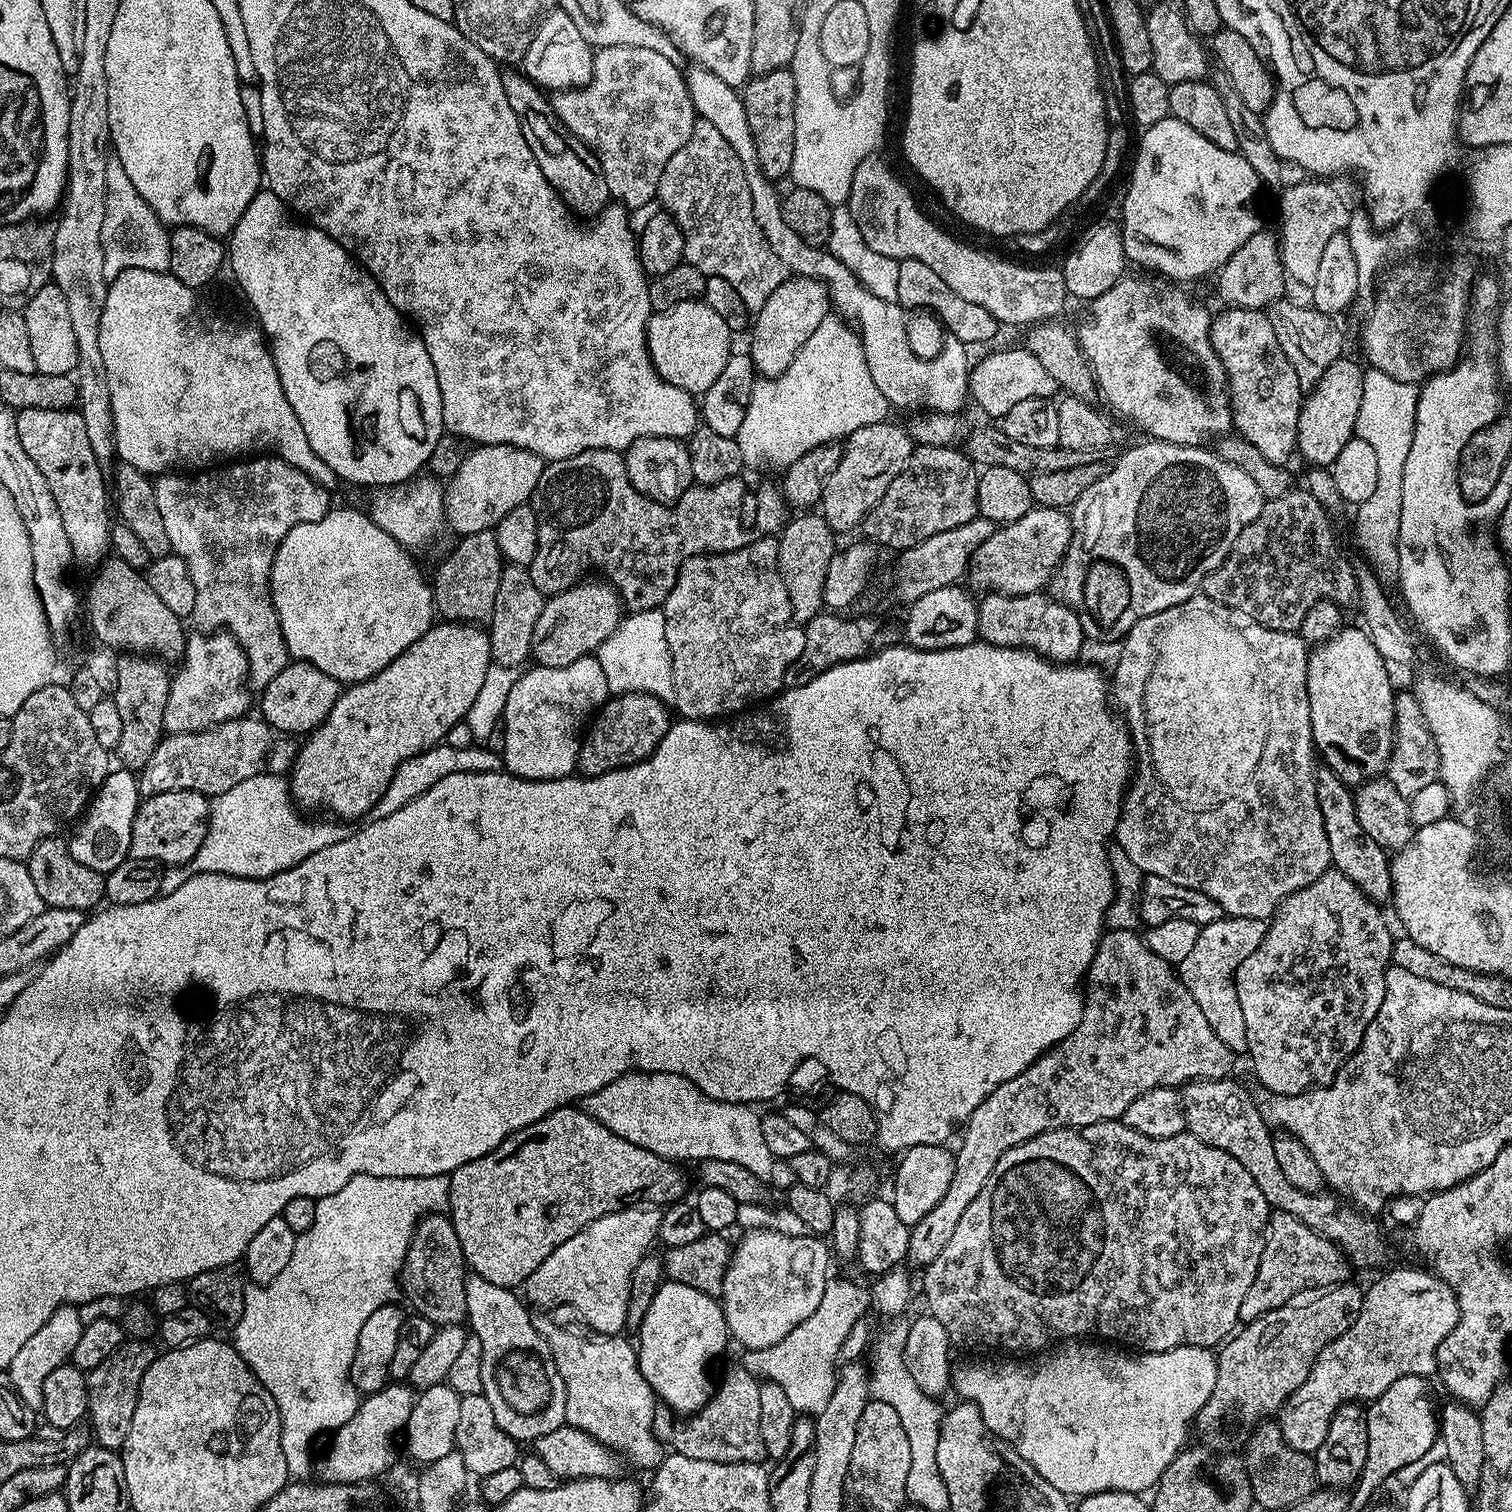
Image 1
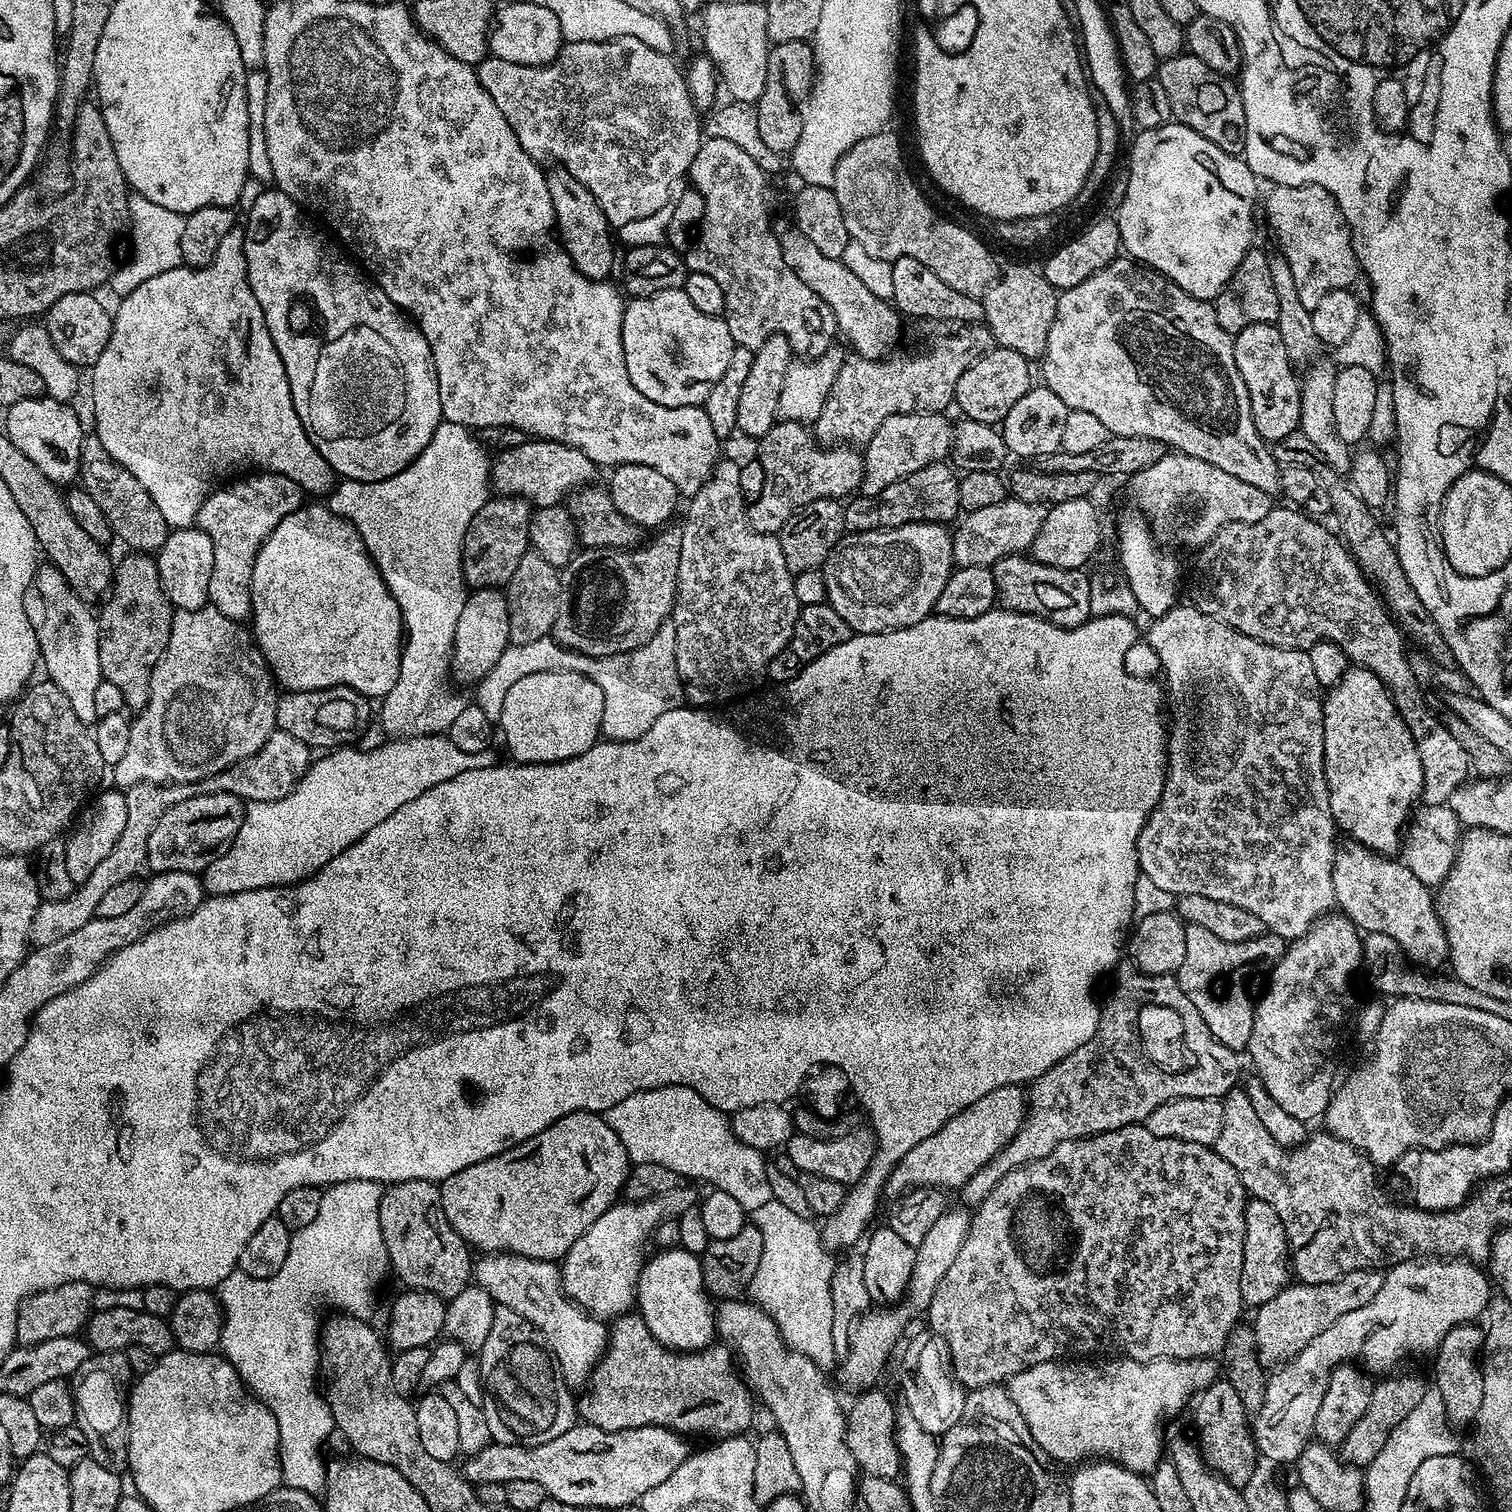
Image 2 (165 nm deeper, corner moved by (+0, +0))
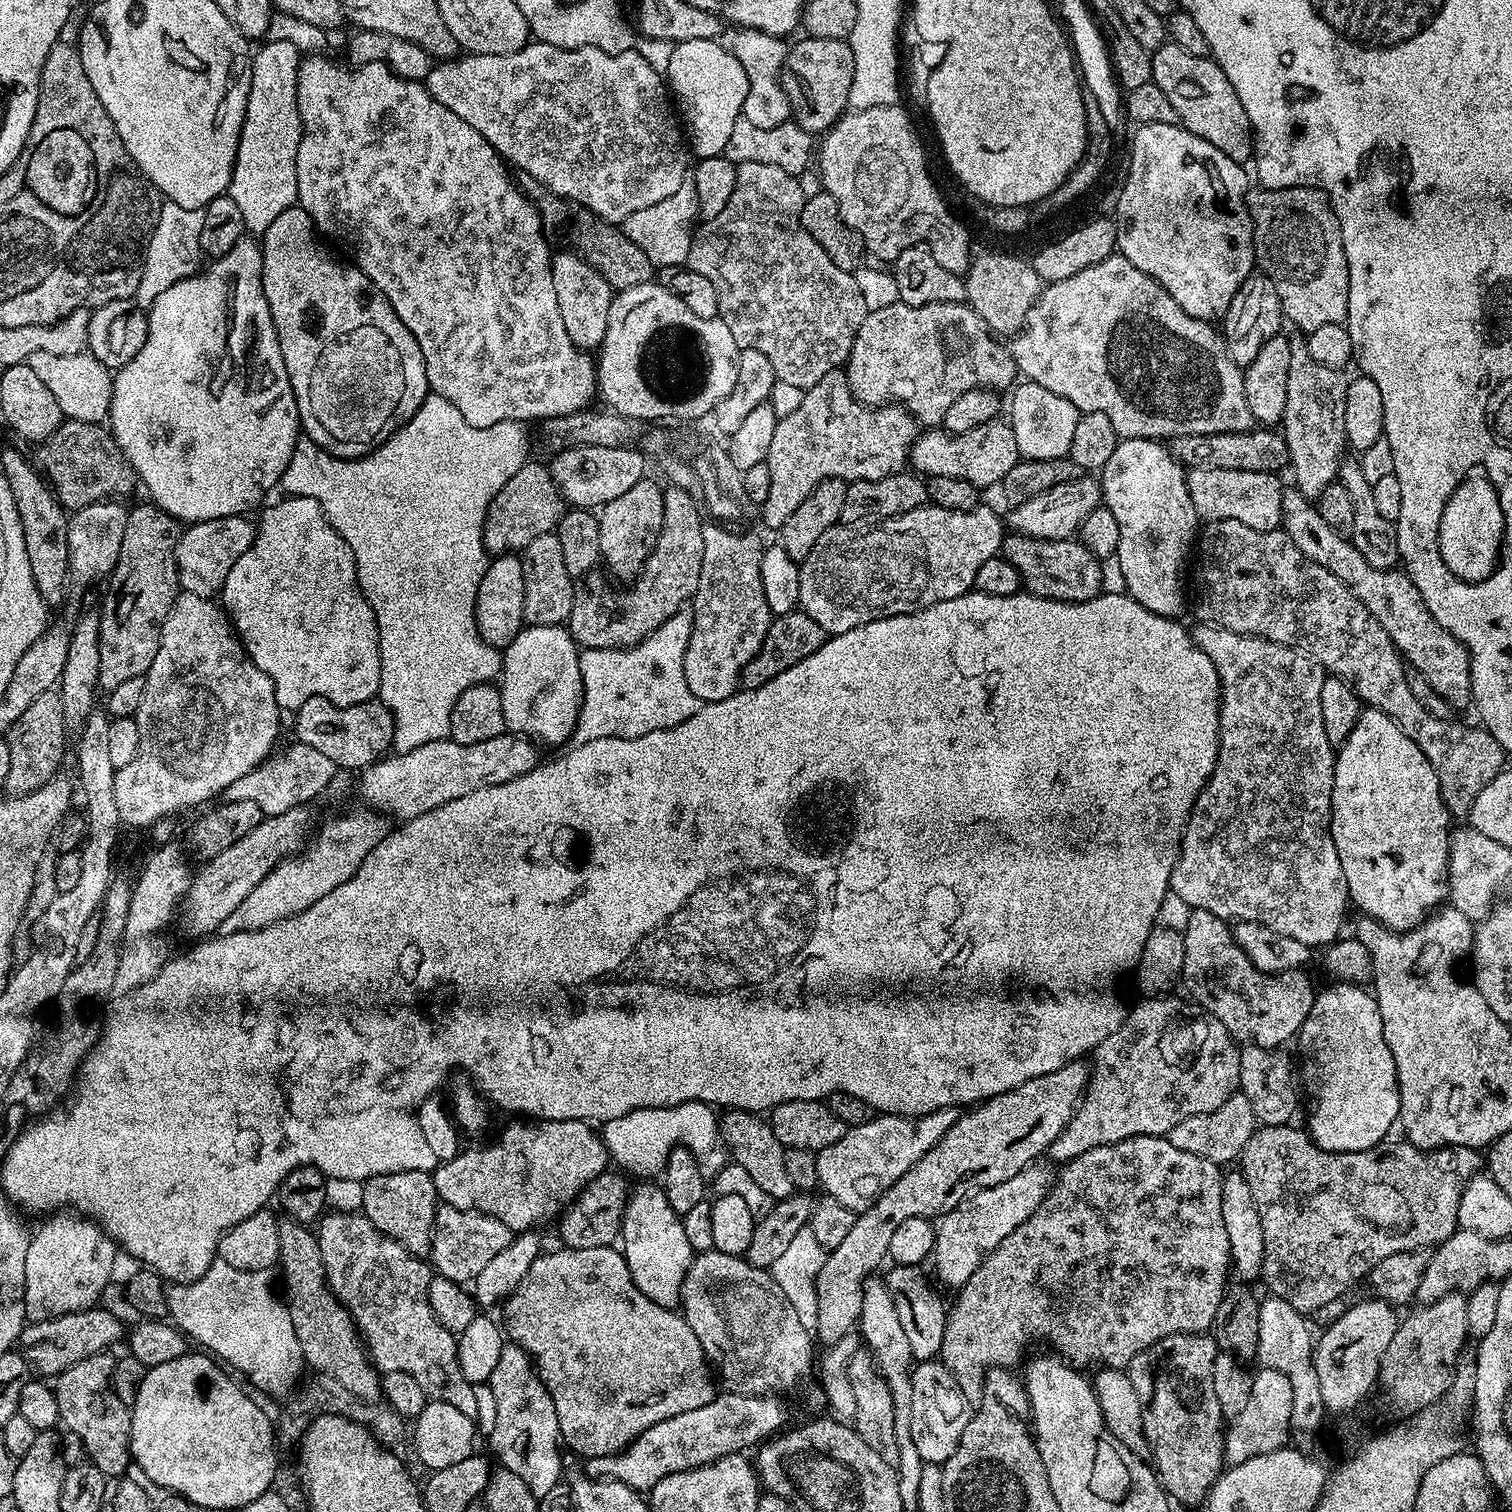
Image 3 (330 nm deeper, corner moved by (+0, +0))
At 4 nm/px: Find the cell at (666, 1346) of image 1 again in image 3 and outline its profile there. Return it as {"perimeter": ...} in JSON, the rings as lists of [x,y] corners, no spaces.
{"perimeter":[[[659,1183],[640,1184],[637,1188],[635,1185],[631,1191],[624,1211],[622,1251],[630,1266],[634,1286],[638,1286],[650,1302],[658,1302],[658,1306],[671,1309],[681,1303],[682,1282],[690,1270],[694,1253],[686,1238],[686,1230],[682,1230],[682,1218],[670,1206]]]}

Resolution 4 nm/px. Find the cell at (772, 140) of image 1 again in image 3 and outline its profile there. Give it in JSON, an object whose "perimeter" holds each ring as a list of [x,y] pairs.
{"perimeter":[[[805,35],[789,47],[787,71],[796,79],[796,89],[791,89],[791,119],[802,130],[811,134],[823,134],[844,115],[848,108],[850,86],[854,82],[856,55],[848,40],[814,38]]]}

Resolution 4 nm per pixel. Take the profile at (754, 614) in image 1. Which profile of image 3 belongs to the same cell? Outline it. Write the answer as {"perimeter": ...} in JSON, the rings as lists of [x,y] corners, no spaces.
{"perimeter":[[[720,522],[705,523],[702,530],[702,574],[696,595],[690,601],[692,629],[684,659],[686,686],[690,686],[690,694],[702,702],[725,700],[738,691],[740,672],[746,662],[758,654],[766,638],[766,630],[770,630],[774,619],[762,590],[762,554],[765,545],[760,544],[756,536],[735,536],[728,528],[731,527]]]}

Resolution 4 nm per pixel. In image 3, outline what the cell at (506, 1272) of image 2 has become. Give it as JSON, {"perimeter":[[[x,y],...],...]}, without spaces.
{"perimeter":[[[441,1203],[436,1210],[436,1227],[432,1233],[430,1260],[439,1275],[467,1285],[475,1281],[478,1274],[482,1274],[482,1266],[486,1266],[486,1262],[490,1262],[494,1254],[510,1246],[513,1237],[513,1232],[496,1216],[458,1210],[454,1206]]]}

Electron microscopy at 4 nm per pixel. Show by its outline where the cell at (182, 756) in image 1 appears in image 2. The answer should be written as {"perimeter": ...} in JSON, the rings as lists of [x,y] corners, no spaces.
{"perimeter":[[[279,730],[272,732],[270,738],[254,755],[237,764],[232,764],[226,770],[214,774],[205,780],[199,780],[197,784],[135,784],[133,788],[124,792],[126,798],[126,827],[122,834],[118,834],[118,842],[114,842],[114,850],[98,862],[94,874],[85,884],[79,885],[69,897],[61,901],[45,900],[38,906],[34,914],[34,922],[28,931],[29,941],[35,947],[50,946],[50,942],[59,942],[66,938],[66,934],[74,934],[74,930],[82,930],[86,922],[96,919],[98,902],[118,882],[126,882],[135,877],[139,868],[145,867],[148,859],[148,843],[150,842],[150,830],[158,826],[158,818],[170,810],[178,802],[186,802],[186,798],[194,798],[198,794],[210,794],[211,792],[225,792],[234,794],[245,802],[261,800],[270,802],[278,798],[286,798],[296,788],[297,782],[306,774],[310,763],[310,749],[303,744],[294,734],[286,734]]]}

